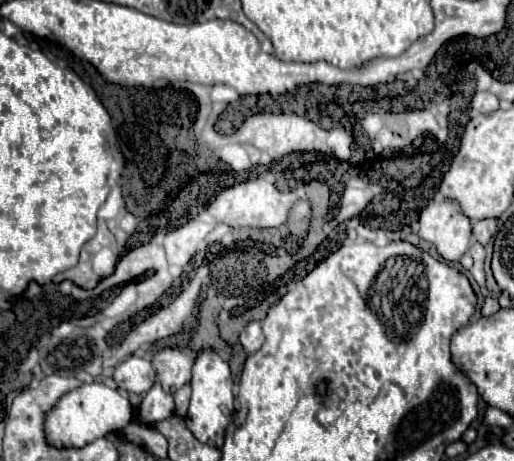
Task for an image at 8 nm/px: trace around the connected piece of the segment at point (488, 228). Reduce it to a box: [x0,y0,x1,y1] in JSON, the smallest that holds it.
[472,219,498,245]

